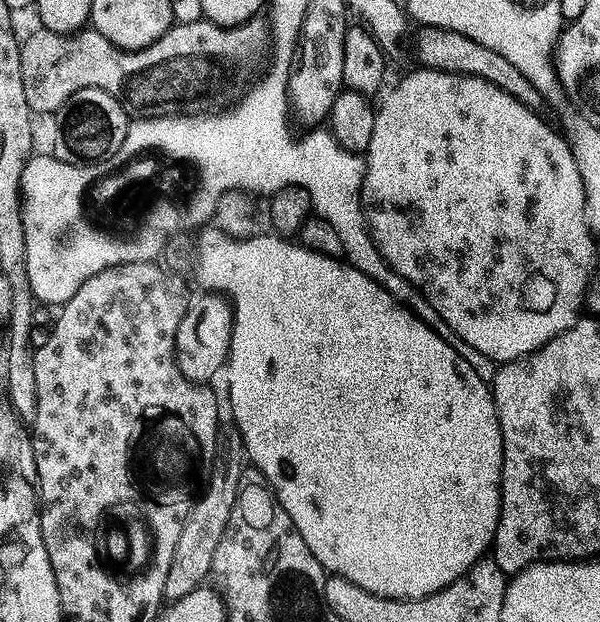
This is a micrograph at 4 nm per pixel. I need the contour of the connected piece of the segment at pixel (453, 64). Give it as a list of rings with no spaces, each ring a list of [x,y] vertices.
[[[421,27],[417,35],[417,55],[424,68],[430,71],[446,71],[456,75],[474,75],[483,81],[491,81],[503,93],[511,93],[523,105],[534,109],[542,106],[541,94],[511,65],[511,61],[506,61],[500,53],[495,53],[495,49],[487,49],[487,45],[479,45],[479,41],[471,41],[471,37],[463,37],[463,33],[455,33],[451,29],[439,29],[438,27]]]

